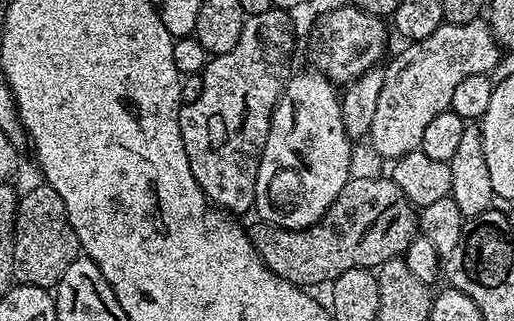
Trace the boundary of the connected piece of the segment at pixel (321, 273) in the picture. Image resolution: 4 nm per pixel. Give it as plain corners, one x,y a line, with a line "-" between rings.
367,175
364,179
352,177
348,179
345,189
337,197
337,201
330,206
322,218
312,227
305,227
301,230
289,230
286,227
273,226
271,223
255,221
255,224
248,226
248,235
254,249
267,268
273,273
302,287
314,287
313,285
330,284
337,277
345,273
348,269
361,269
369,267
378,269
391,259
402,256
407,247
419,231
419,216
416,208
397,189
397,185
390,177
374,179

